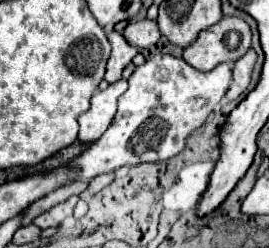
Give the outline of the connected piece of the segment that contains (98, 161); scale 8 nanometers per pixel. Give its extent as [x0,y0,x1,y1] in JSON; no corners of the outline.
[70,55,232,181]

